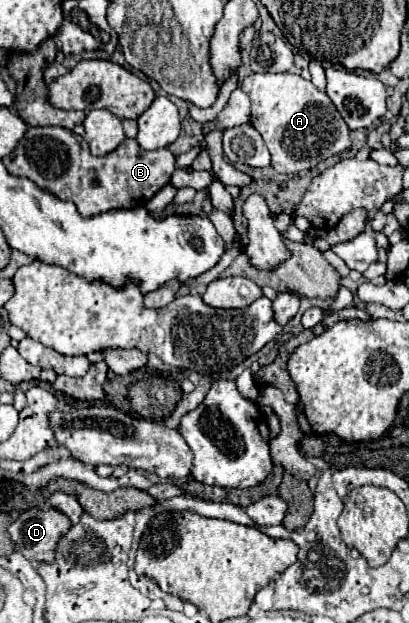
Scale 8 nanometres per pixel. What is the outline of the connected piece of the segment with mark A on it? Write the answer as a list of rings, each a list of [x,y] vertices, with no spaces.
[[[252,73],[240,87],[252,101],[250,123],[262,135],[276,173],[296,175],[350,149],[350,129],[330,97],[296,73]]]

